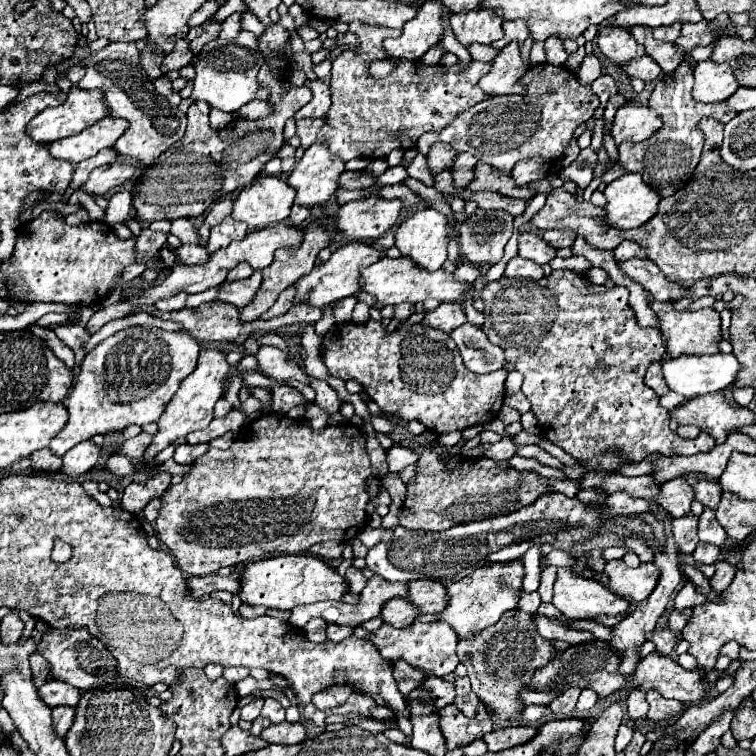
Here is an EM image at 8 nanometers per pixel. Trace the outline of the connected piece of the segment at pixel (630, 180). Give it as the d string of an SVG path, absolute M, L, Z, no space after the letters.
M625 173L605 189L607 217L611 227L633 229L647 223L659 207L661 195L653 191L639 173Z

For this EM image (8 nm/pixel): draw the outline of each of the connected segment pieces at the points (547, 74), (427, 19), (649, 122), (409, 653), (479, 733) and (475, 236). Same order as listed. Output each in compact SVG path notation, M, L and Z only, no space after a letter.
M549 63L533 65L525 77L527 95L503 95L489 97L475 107L457 115L443 131L429 131L419 137L417 151L429 153L429 147L437 141L449 143L457 153L471 153L481 163L493 165L503 173L511 173L519 159L541 155L549 161L563 157L563 151L573 131L589 121L599 109L599 99L591 91L591 85L581 85L567 67L555 67Z
M427 1L419 7L415 19L407 21L399 39L385 39L385 51L395 59L421 59L431 47L439 45L445 33L443 3Z
M629 101L617 109L611 137L615 139L615 143L621 143L621 141L639 143L649 139L661 127L663 127L661 117L653 109L649 109L647 105Z
M437 621L437 623L413 623L407 629L397 629L397 627L383 623L377 631L367 633L367 639L371 639L375 643L381 657L387 659L389 663L397 663L399 659L403 659L411 667L425 669L429 675L435 675L435 677L445 677L445 675L453 673L453 669L459 665L459 659L455 653L459 637L453 629L447 627L447 623L441 623L441 621Z
M447 705L447 707L439 709L439 727L445 737L447 751L465 747L474 739L483 738L485 733L492 730L492 724L492 720L485 723L469 724L469 719L461 711L457 711L455 705Z
M477 209L473 217L459 223L459 245L463 257L479 267L491 267L503 257L503 247L513 233L513 215L505 211Z

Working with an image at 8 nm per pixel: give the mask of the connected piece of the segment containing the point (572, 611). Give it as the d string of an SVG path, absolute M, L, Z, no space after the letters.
M569 569L557 571L551 601L567 619L589 619L593 615L621 615L629 603L611 593L595 579L585 579Z

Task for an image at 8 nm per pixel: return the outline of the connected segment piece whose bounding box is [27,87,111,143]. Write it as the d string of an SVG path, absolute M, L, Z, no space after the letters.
M71 87L69 99L63 105L41 111L27 125L27 135L37 143L53 143L57 139L65 139L65 137L81 133L85 127L91 127L91 123L97 123L97 121L101 121L103 117L109 117L109 115L111 115L111 111L109 111L109 107L105 103L105 95L103 95L101 89L85 91L85 89L79 89L79 87Z

